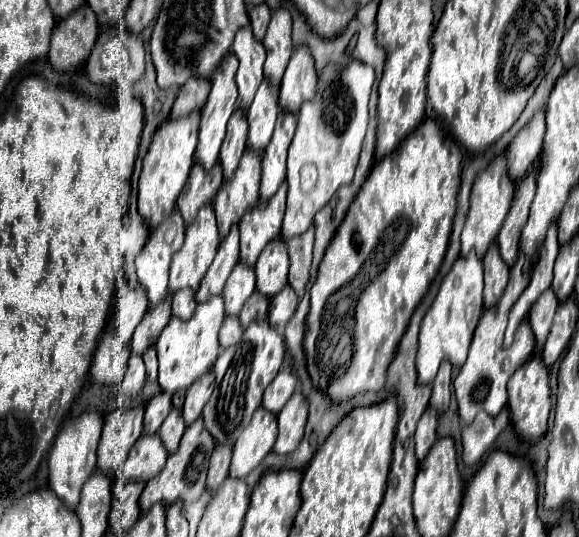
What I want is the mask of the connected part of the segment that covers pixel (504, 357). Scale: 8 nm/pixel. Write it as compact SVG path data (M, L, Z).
M519 254L515 266L509 270L509 282L507 288L503 292L503 296L499 298L499 302L495 306L491 306L489 310L485 310L477 322L471 346L469 346L469 354L465 364L461 366L461 372L457 376L457 380L453 382L455 386L455 398L457 398L457 408L459 408L459 418L465 426L469 426L477 412L485 410L489 416L497 416L505 406L507 406L507 380L511 378L513 370L517 370L517 366L521 366L523 362L527 362L533 352L535 352L535 336L531 332L529 320L523 320L521 326L517 328L515 334L515 342L511 344L511 348L503 348L503 334L505 334L505 326L507 326L507 314L513 308L513 304L517 302L517 298L521 296L521 292L529 286L531 280L531 270L525 270L525 256Z

